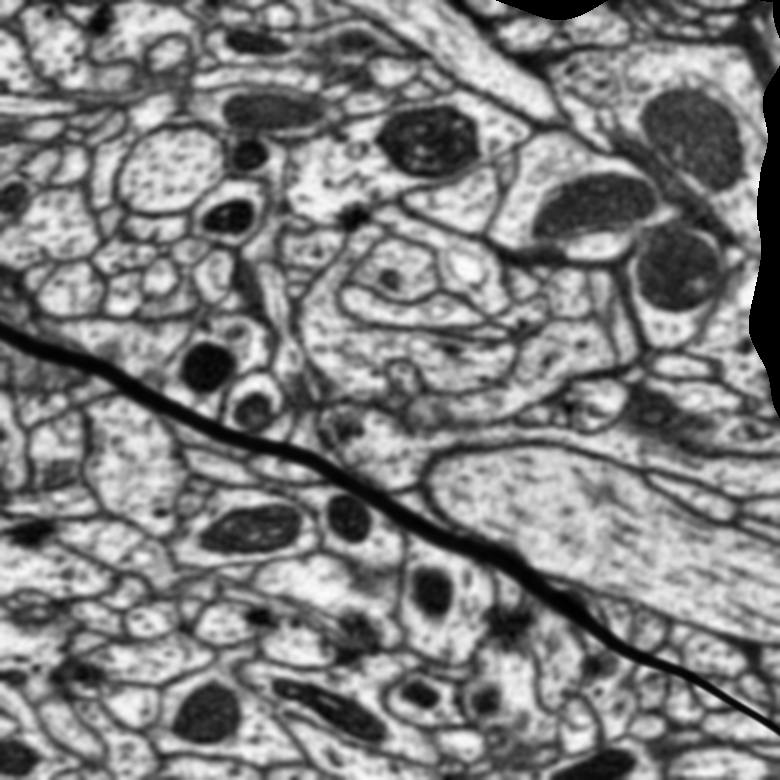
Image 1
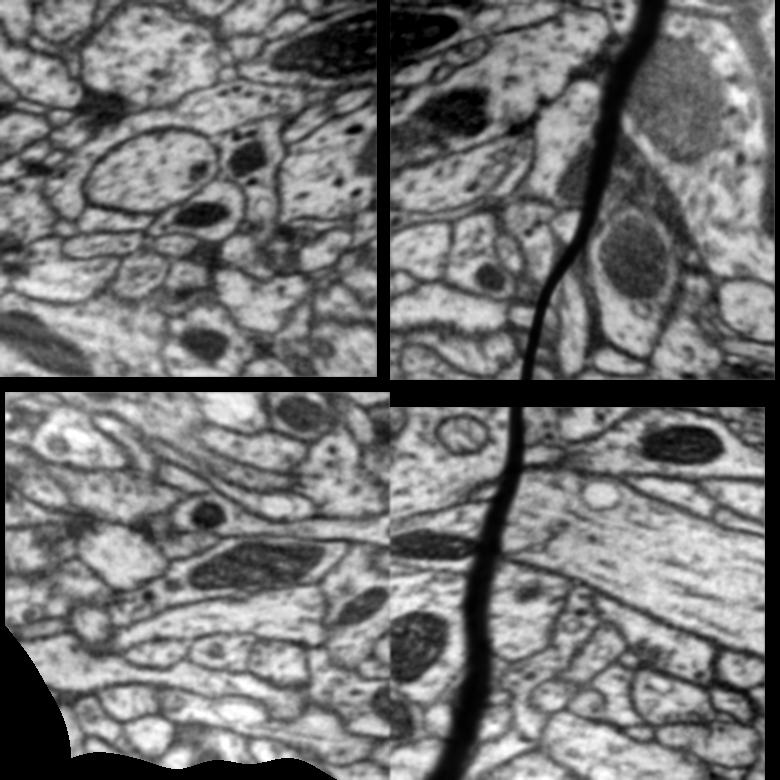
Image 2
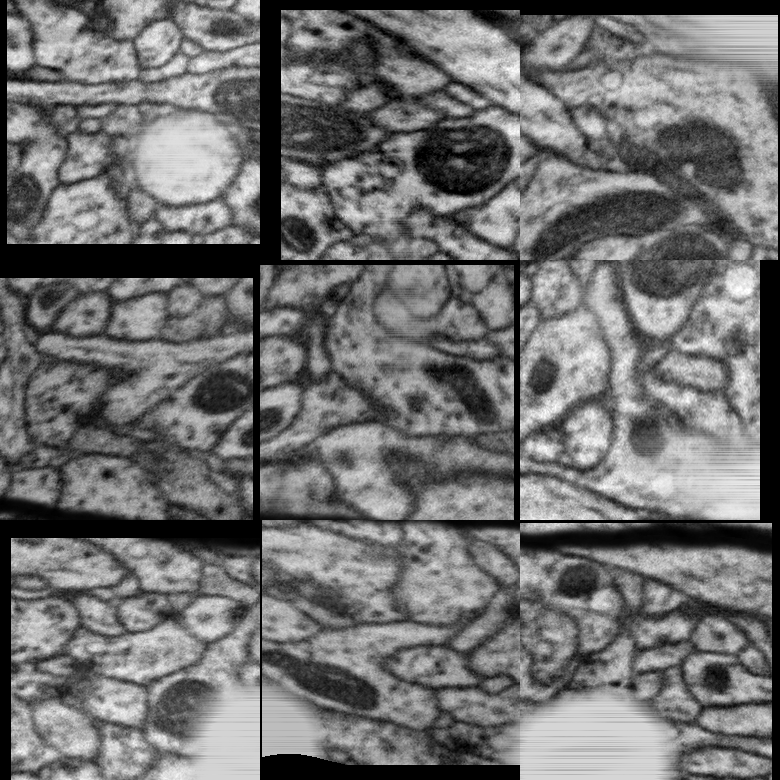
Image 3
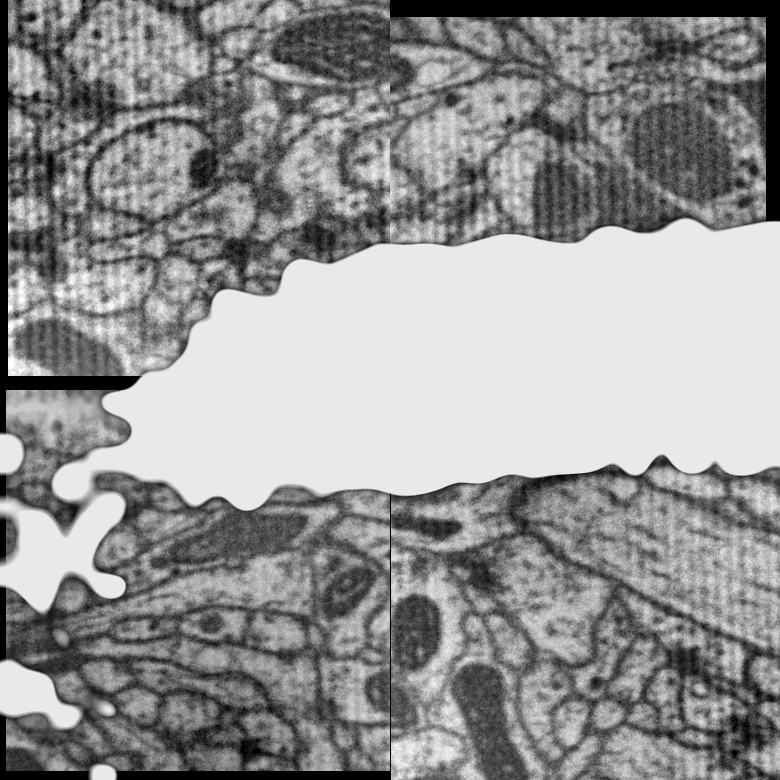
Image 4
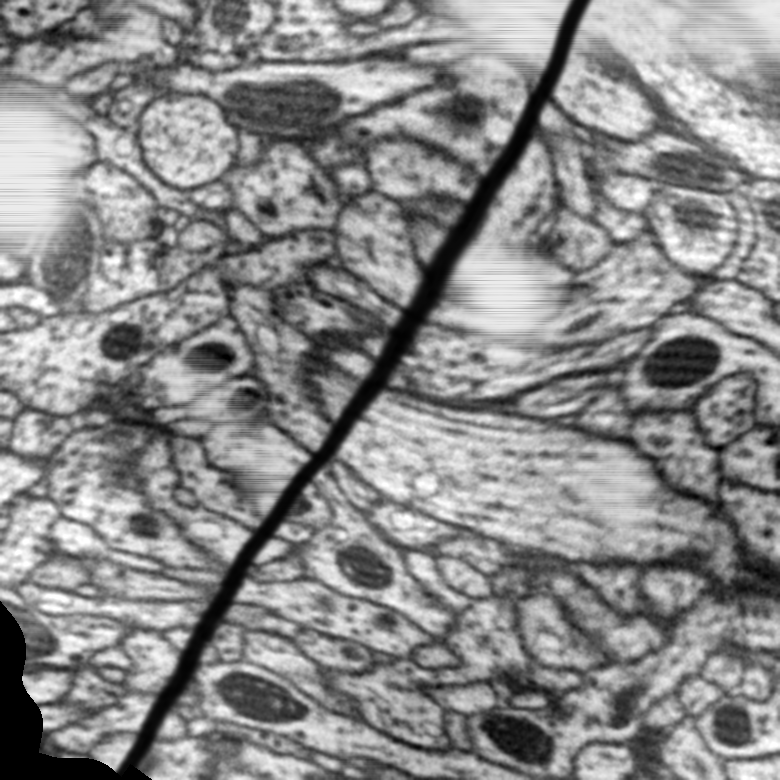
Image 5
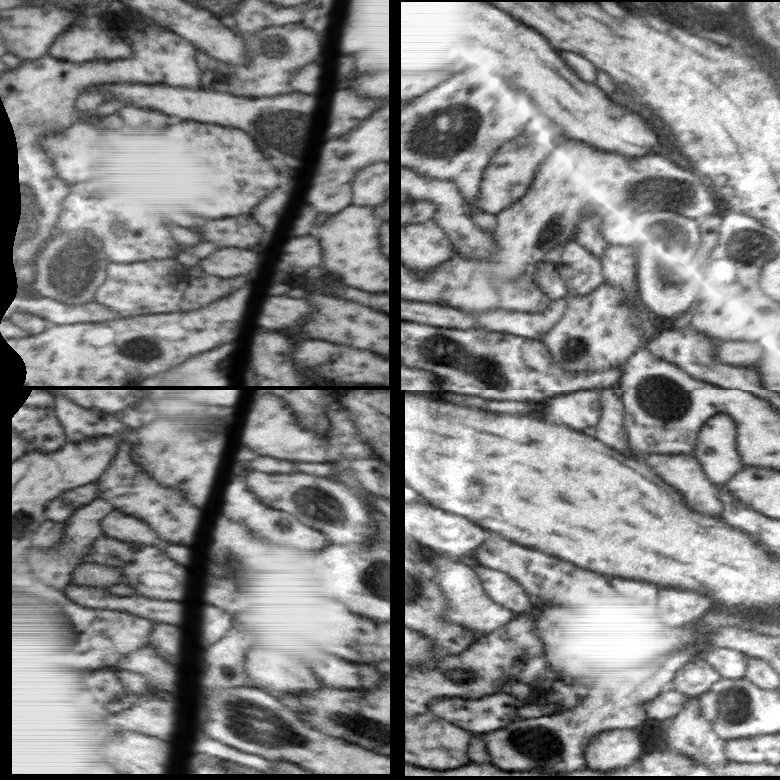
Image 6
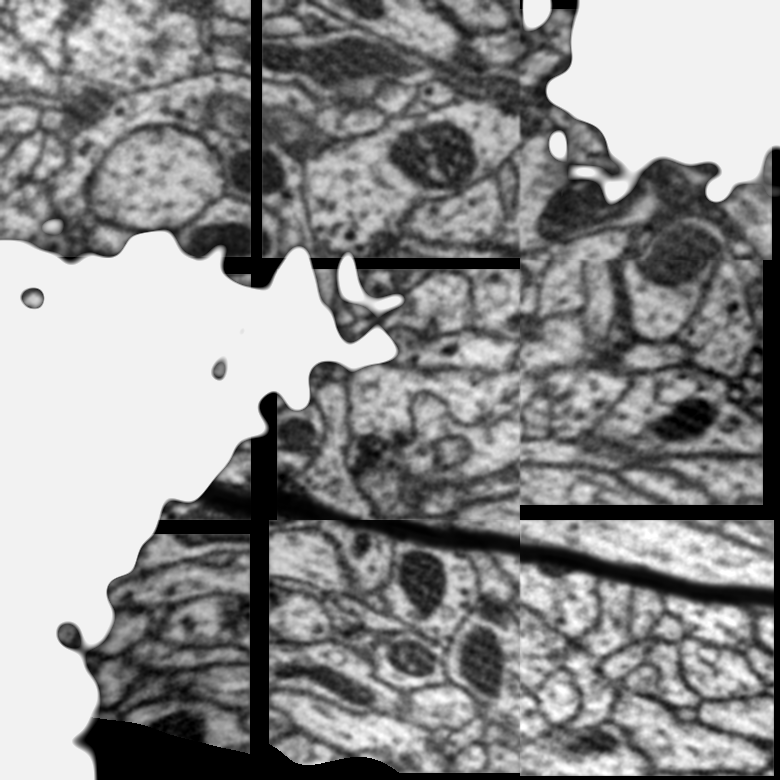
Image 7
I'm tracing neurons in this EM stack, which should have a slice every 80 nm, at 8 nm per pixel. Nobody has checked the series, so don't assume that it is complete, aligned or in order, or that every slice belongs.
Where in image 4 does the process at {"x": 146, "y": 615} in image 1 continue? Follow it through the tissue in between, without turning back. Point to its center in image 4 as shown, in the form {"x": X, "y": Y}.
{"x": 130, "y": 631}

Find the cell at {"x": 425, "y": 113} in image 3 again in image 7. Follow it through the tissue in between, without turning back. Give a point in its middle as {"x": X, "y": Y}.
{"x": 367, "y": 120}

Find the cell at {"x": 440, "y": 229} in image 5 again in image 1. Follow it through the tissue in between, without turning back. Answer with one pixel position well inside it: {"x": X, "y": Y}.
{"x": 403, "y": 271}

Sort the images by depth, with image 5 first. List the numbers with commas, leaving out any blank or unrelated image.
5, 6, 3, 1, 7, 2, 4

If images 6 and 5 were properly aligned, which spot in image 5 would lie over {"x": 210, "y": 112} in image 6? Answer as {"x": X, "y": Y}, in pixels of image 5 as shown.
{"x": 180, "y": 88}

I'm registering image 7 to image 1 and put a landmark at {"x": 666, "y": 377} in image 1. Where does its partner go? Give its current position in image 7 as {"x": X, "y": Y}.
{"x": 658, "y": 361}

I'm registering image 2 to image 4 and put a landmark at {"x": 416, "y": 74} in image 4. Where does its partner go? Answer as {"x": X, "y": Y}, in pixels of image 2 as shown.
{"x": 465, "y": 26}

